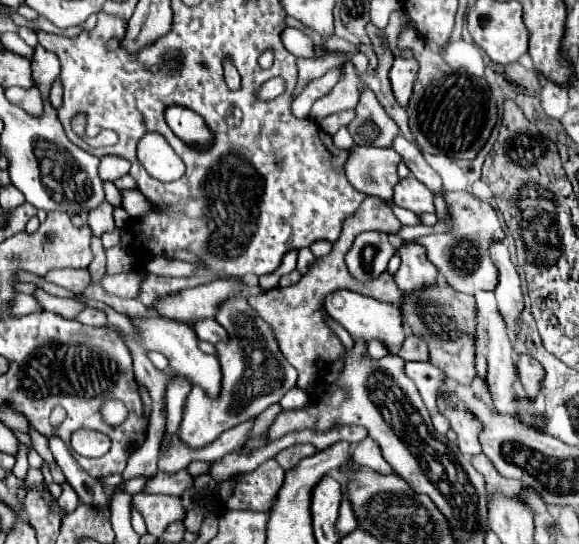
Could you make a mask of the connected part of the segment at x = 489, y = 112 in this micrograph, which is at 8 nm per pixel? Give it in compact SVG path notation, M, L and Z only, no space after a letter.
M408 27L400 35L398 47L414 51L414 57L420 63L414 93L406 107L416 145L424 153L432 155L442 153L452 159L474 159L490 137L490 131L498 119L498 109L490 95L486 79L478 79L464 71L450 69L448 63L434 49L430 49L412 27Z

